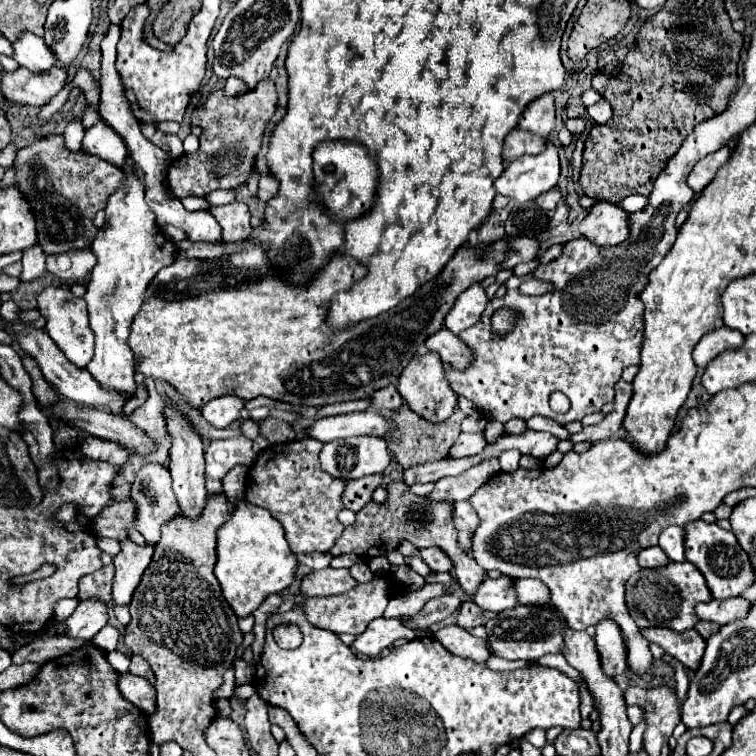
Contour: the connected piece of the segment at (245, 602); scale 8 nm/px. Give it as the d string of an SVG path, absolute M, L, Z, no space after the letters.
M244 468L230 470L222 480L226 498L232 504L240 504L240 508L236 508L236 516L218 530L218 562L214 570L222 586L222 594L238 618L250 616L270 594L288 588L294 582L298 568L298 560L284 540L282 524L268 516L264 508L244 504L244 472Z

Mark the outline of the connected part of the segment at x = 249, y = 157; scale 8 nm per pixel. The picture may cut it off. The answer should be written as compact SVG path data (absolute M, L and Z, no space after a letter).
M272 78L260 80L256 88L248 90L246 94L238 96L228 96L224 90L216 90L208 96L208 100L198 106L192 114L192 126L200 126L204 132L200 136L200 150L196 154L184 154L168 170L168 184L174 196L206 196L212 190L218 188L238 188L246 182L246 176L250 174L252 166L256 164L256 154L260 152L262 146L262 136L266 124L272 120L276 112L278 96L276 96L276 82Z

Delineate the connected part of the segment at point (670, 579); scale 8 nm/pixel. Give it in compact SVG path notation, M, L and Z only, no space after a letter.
M668 562L666 566L660 566L660 568L640 568L626 582L626 604L628 604L628 612L630 612L630 616L634 618L634 622L640 628L666 626L666 628L672 628L672 630L678 630L678 632L690 630L698 622L696 620L694 606L698 602L708 602L708 600L712 600L712 594L710 594L708 586L706 586L706 580L704 580L702 572L694 564L690 564L690 562Z

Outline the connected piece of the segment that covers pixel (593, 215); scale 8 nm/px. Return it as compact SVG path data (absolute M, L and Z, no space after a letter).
M602 200L580 222L580 232L596 244L620 244L628 238L628 212Z

